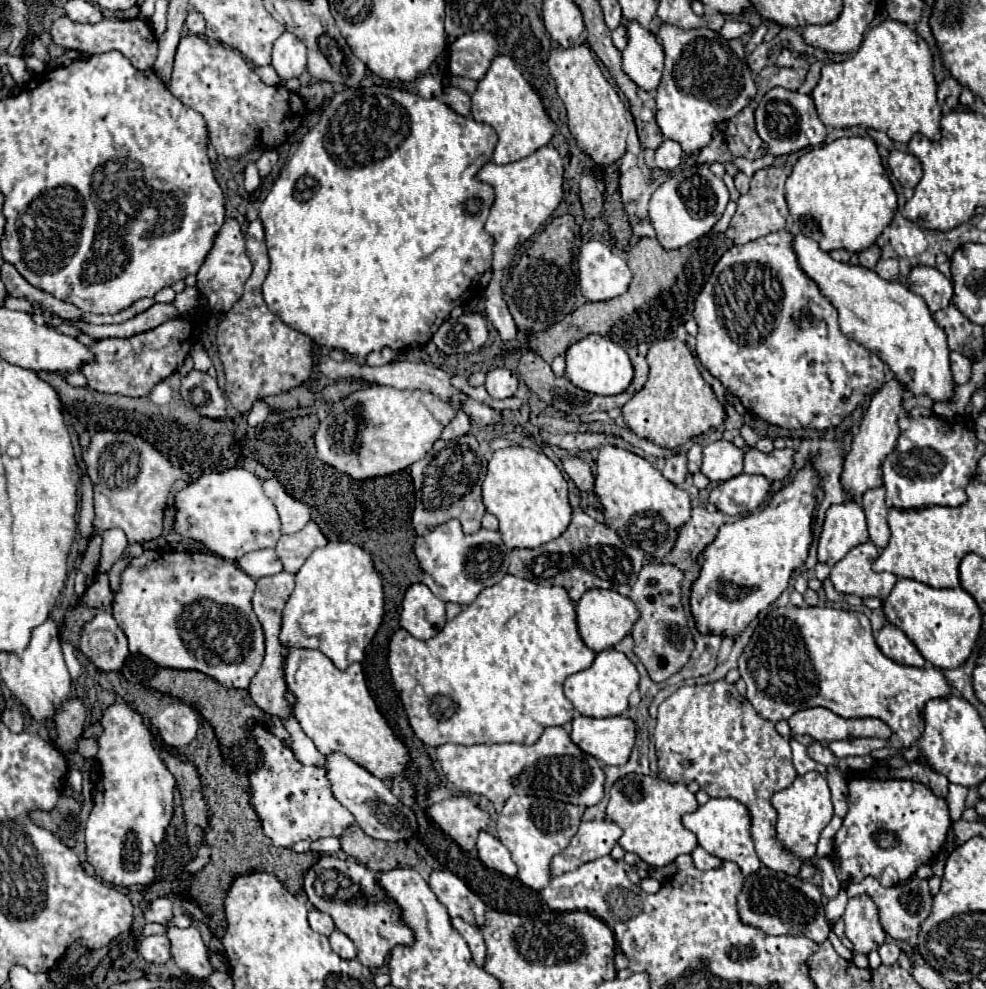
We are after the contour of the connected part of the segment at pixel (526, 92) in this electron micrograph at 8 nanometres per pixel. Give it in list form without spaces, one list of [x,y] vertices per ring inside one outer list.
[[[496,56],[486,76],[478,82],[478,88],[472,94],[472,118],[490,124],[498,134],[498,144],[492,152],[494,164],[522,160],[534,154],[538,148],[546,146],[554,134],[554,122],[546,116],[540,96],[524,80],[520,70],[508,56]]]

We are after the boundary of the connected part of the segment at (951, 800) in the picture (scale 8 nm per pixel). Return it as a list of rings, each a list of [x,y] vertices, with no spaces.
[[[950,784],[950,794],[948,794],[948,808],[950,808],[950,816],[954,820],[958,820],[964,812],[964,800],[966,800],[966,792],[968,788],[966,786],[960,786],[960,784]]]

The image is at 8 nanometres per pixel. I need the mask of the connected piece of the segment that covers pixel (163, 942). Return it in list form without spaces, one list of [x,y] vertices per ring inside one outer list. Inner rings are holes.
[[[164,934],[148,936],[140,944],[140,956],[148,964],[164,964],[170,958],[170,942]]]

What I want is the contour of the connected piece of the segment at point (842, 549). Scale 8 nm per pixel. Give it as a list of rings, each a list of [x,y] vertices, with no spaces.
[[[854,500],[832,504],[826,510],[822,524],[818,540],[818,560],[834,566],[854,546],[864,542],[868,542],[868,530],[862,506]]]

